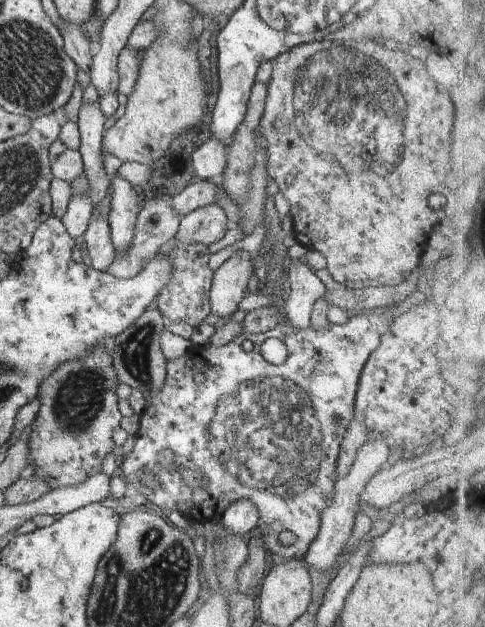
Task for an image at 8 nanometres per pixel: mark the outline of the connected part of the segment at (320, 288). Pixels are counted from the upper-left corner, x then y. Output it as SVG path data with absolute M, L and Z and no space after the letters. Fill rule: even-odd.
M304 258L290 260L288 270L290 298L286 314L295 329L306 329L311 326L313 306L318 298L326 295L328 285L316 276Z

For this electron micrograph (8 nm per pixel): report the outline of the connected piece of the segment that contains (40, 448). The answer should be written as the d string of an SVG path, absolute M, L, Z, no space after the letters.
M104 344L76 362L62 363L40 383L37 394L40 408L27 442L27 461L34 465L36 476L45 479L50 490L79 485L102 472L104 456L115 447L112 432L123 417L118 409L119 384L113 357L108 355Z

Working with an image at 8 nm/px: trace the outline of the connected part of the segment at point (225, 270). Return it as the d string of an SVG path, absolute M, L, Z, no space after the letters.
M240 249L213 273L209 301L211 312L218 314L220 323L229 320L240 300L246 296L250 277L254 274L252 261L253 255Z

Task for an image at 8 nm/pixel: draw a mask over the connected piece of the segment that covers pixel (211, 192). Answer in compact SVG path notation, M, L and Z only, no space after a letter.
M194 179L189 184L185 184L183 190L174 196L173 205L184 216L197 208L216 203L216 192L218 186L215 180Z

